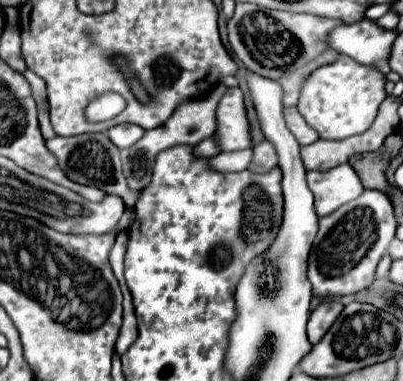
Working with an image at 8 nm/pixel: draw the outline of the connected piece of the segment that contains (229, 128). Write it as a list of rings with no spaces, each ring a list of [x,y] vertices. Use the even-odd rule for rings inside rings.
[[[229,90],[217,108],[217,138],[223,150],[251,148],[251,126],[247,120],[247,110],[243,102],[243,92]]]

